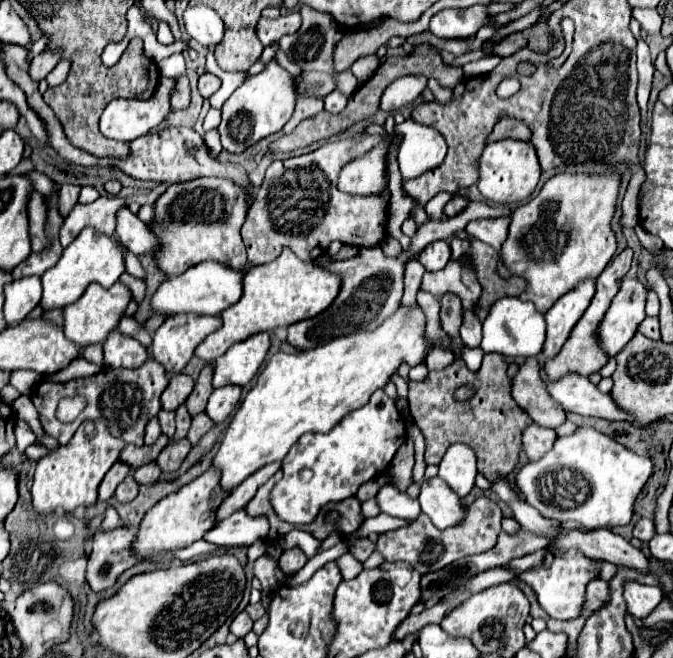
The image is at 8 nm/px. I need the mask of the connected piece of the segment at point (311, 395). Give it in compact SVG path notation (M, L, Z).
M402 306L376 330L338 336L298 354L276 352L224 432L214 458L214 468L222 470L222 488L232 490L262 466L282 462L302 434L330 432L342 416L368 404L370 396L392 380L402 362L410 368L424 364L426 354L436 346L442 344L426 334L424 310Z

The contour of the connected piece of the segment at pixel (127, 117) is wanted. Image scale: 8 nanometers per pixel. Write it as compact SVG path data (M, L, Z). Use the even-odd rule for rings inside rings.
M160 78L160 84L150 100L112 100L100 120L100 132L106 138L132 142L146 136L170 112L172 78Z

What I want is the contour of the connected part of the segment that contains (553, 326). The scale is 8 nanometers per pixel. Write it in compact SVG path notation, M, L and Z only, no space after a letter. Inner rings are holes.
M582 280L582 284L576 284L570 292L566 292L546 314L546 348L542 352L544 358L554 358L562 344L568 340L570 330L580 320L584 310L590 306L590 300L596 292L594 280Z

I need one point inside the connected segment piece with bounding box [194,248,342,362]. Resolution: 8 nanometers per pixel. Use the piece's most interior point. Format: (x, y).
(285, 291)

